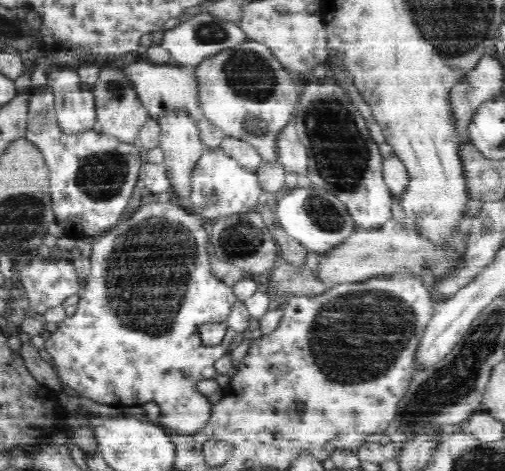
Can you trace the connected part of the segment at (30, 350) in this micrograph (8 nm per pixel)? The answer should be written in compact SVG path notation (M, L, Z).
M21 330L17 332L17 336L22 343L20 354L24 359L27 369L31 372L31 376L33 376L37 382L43 383L43 385L47 385L47 387L51 387L51 389L62 391L63 387L55 368L47 361L44 361L39 351L33 346L33 343L29 342L32 336Z

